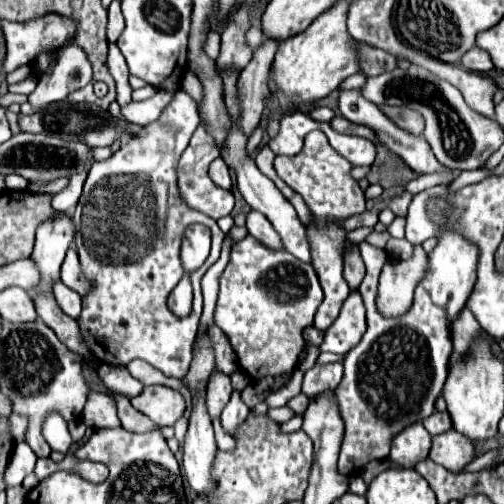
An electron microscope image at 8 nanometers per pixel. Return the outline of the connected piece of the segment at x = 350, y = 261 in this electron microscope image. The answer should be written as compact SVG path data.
M353 246L353 250L347 254L345 258L345 266L343 266L343 278L347 280L351 290L357 290L361 280L365 276L365 264L357 252L357 246Z

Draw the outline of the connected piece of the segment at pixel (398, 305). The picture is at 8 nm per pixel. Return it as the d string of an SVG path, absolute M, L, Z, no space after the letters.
M415 246L411 260L387 260L383 266L377 306L387 318L396 318L407 312L413 302L415 284L427 274L427 254L421 246Z

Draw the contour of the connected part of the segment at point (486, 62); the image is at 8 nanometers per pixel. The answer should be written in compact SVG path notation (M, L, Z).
M471 48L461 64L467 68L467 70L473 70L473 72L491 72L493 70L493 62L491 62L491 56L487 52L483 52L481 48Z

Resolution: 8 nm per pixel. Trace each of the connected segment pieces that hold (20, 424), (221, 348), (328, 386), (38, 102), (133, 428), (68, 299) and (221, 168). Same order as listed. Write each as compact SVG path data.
M11 414L9 422L11 422L11 436L13 436L13 440L15 442L23 442L23 434L27 430L27 418L19 416L19 414Z
M215 326L209 328L209 340L211 340L211 348L215 352L215 368L213 372L221 372L221 374L231 374L237 368L237 358L235 352L227 340L227 336L223 336L223 332Z
M341 362L313 366L303 378L303 394L311 398L311 396L317 396L319 392L335 390L339 386L341 378L343 378L343 364Z
M67 44L59 50L57 60L51 64L49 72L37 80L37 88L29 94L29 104L33 110L41 110L51 102L65 100L67 94L79 90L91 82L91 64L85 52L75 46Z
M107 390L109 396L115 400L117 404L117 414L119 414L119 420L121 420L121 426L129 432L149 432L153 428L157 428L145 414L137 412L133 406L131 406L131 398L129 396L123 396L119 392L111 392Z
M57 282L55 286L55 296L59 298L59 308L71 316L71 318L79 318L79 312L81 312L81 296L77 292L73 292L71 288L67 288L65 284Z
M221 158L213 160L213 164L211 164L211 168L209 168L209 178L211 178L217 186L221 186L221 188L225 188L225 190L231 190L231 186L233 186L231 174L229 174L229 166L227 166Z

